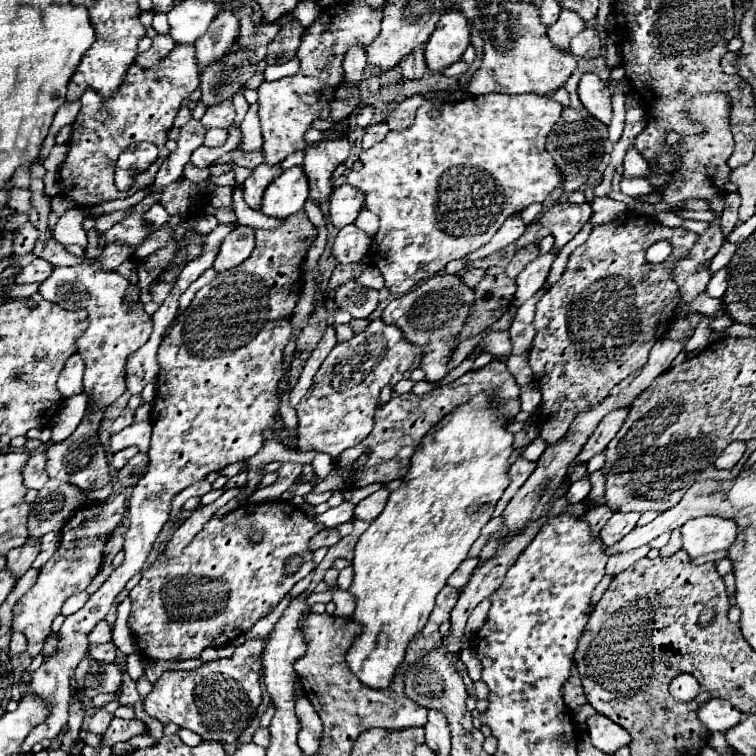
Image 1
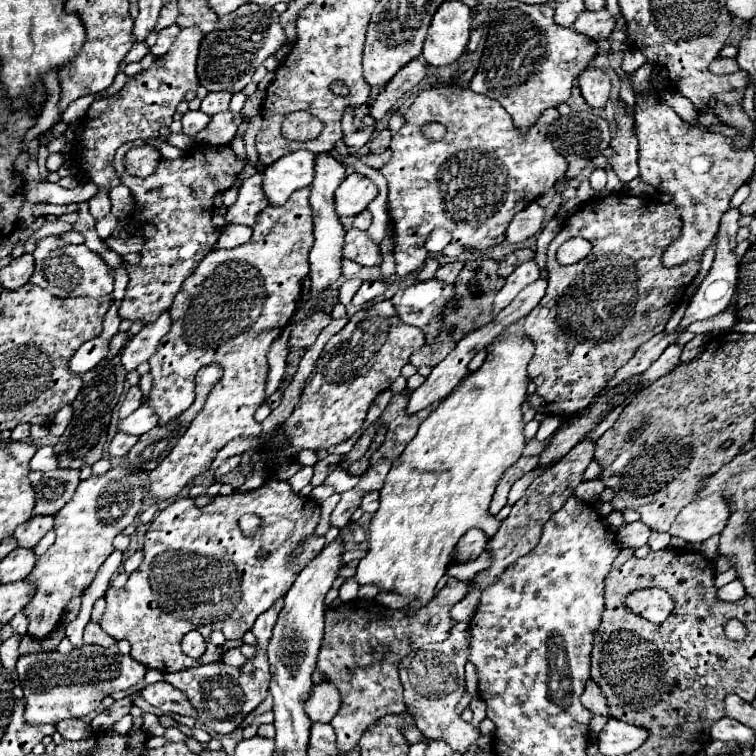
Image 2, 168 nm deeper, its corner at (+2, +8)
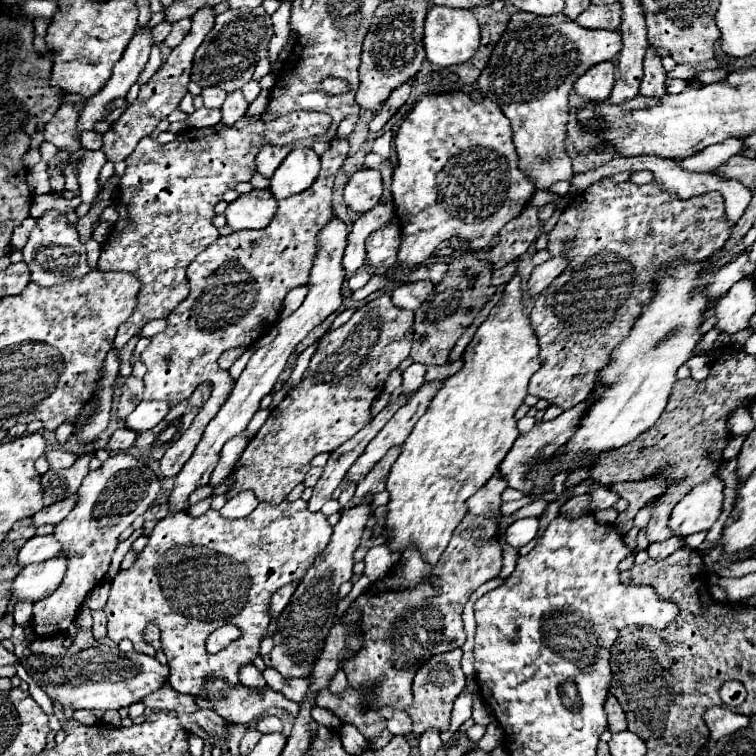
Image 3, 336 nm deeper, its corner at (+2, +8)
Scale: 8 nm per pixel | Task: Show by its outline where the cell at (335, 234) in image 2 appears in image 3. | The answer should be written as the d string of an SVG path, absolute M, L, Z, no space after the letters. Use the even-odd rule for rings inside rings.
M332 218L332 222L318 234L318 242L320 242L320 250L318 256L314 260L314 268L310 272L310 282L308 282L308 294L302 305L290 318L282 320L278 326L278 336L262 348L256 348L256 352L252 354L252 358L248 360L242 376L236 380L232 394L228 396L228 402L218 410L218 414L212 418L212 422L206 426L206 432L194 452L194 456L190 458L190 462L180 470L180 474L174 478L174 490L168 498L168 512L176 514L186 510L188 506L188 498L190 494L200 488L206 486L210 480L212 470L216 468L218 460L220 460L220 450L222 446L236 434L244 432L248 422L252 420L252 416L258 412L260 408L260 400L272 392L280 372L284 370L284 364L288 360L288 356L294 352L296 344L320 322L324 322L332 312L336 312L342 304L342 282L344 282L344 268L342 268L342 256L344 256L344 248L346 248L346 236L348 236L348 228L344 222L340 222L338 218Z

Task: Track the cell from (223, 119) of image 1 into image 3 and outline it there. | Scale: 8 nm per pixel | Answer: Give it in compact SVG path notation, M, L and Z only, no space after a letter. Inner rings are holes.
M204 88L202 98L204 98L206 108L220 108L222 102L226 100L226 92L220 88Z

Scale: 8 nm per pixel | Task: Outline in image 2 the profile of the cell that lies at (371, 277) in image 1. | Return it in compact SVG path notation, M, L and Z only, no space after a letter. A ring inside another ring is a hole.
M350 278L350 280L346 280L342 286L340 286L340 294L338 294L338 302L340 304L350 304L350 300L352 300L352 296L356 294L356 290L362 286L362 280L360 278Z

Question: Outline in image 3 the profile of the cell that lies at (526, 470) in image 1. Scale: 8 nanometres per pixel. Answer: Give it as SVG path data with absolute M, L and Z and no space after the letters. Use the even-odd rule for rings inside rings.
M494 474L474 496L468 498L468 502L466 502L468 512L484 514L484 512L498 510L500 508L500 496L502 496L506 486L508 484L498 474Z

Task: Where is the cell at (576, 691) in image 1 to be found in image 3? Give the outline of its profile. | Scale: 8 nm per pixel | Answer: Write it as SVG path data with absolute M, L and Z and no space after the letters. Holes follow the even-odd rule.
M608 696L610 700L606 702L606 714L608 714L608 728L612 734L620 732L620 730L626 730L628 728L628 720L626 720L626 714L620 706L620 702L614 698L614 696Z

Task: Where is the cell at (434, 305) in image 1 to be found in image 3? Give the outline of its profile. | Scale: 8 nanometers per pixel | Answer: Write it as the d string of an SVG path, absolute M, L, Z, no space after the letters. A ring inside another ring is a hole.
M420 280L420 282L412 282L412 284L402 284L398 288L392 290L390 298L398 308L404 310L418 310L422 306L422 302L426 300L426 296L432 292L434 284L428 280Z

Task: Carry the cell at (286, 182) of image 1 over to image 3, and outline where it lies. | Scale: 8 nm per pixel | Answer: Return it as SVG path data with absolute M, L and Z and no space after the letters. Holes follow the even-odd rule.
M294 148L270 180L270 192L284 200L310 188L320 172L320 156L312 148Z

